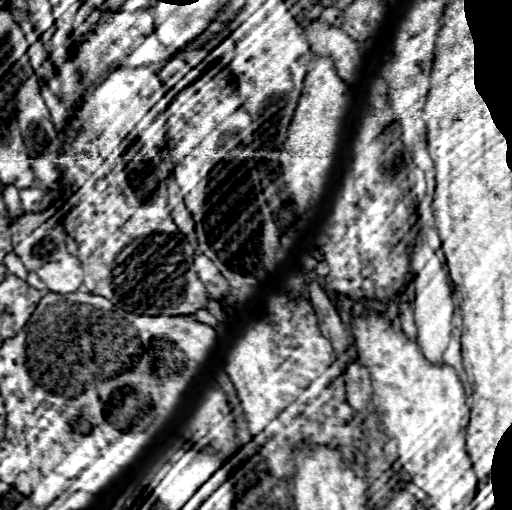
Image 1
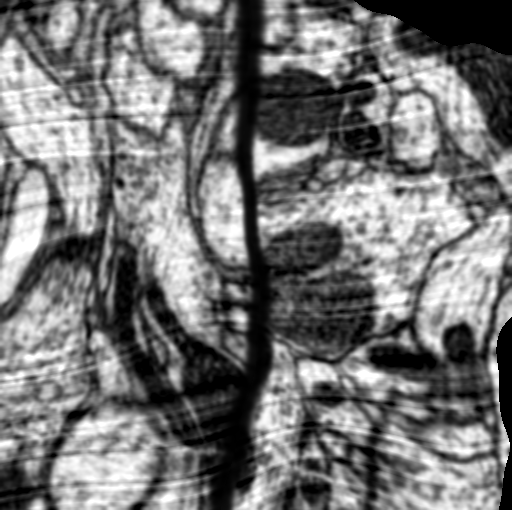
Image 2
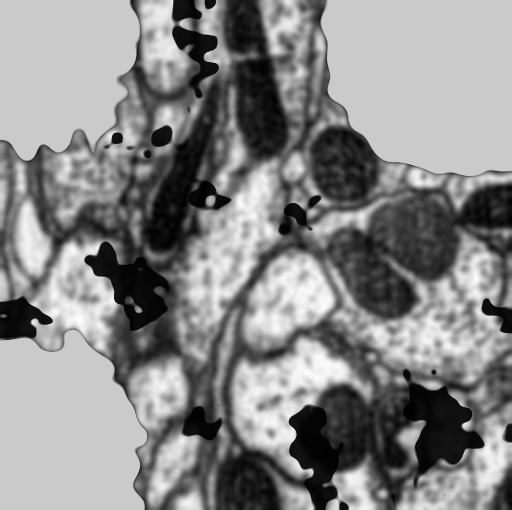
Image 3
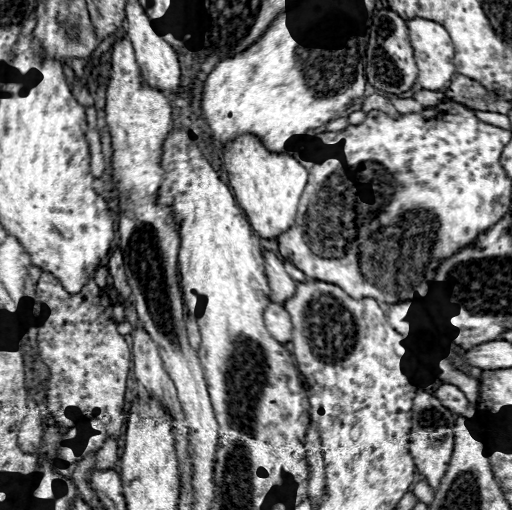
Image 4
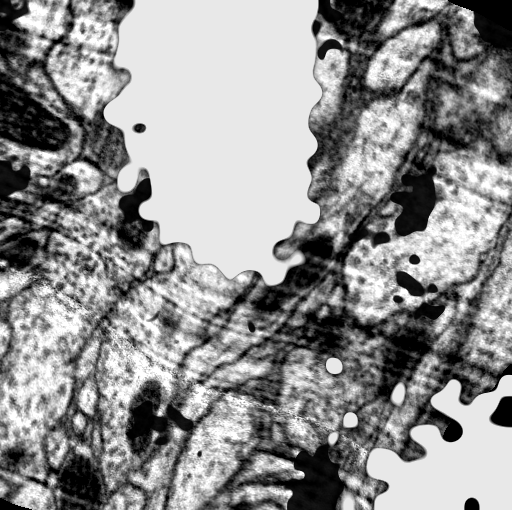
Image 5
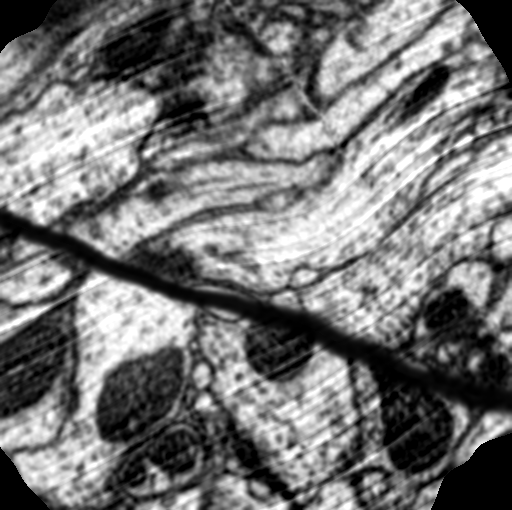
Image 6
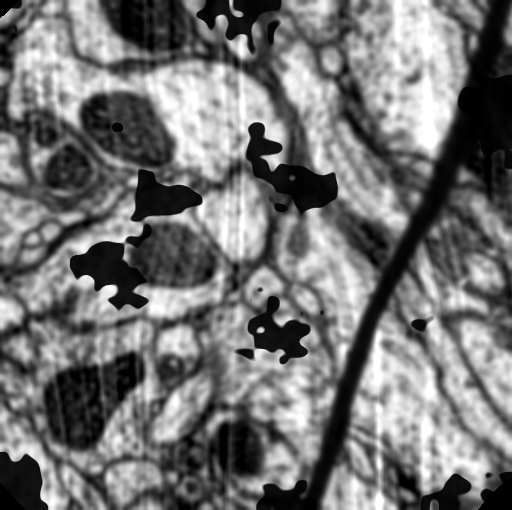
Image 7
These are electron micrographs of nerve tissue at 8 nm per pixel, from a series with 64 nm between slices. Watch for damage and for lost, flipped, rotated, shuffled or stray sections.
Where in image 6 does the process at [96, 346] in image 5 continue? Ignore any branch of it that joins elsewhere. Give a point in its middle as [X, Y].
[444, 174]

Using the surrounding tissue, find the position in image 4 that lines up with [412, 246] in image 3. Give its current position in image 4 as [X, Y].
[394, 239]

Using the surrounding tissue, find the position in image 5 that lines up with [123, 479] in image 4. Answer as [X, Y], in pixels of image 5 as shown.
[247, 454]

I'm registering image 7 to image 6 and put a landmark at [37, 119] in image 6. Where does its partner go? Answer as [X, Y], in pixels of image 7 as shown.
[433, 18]

